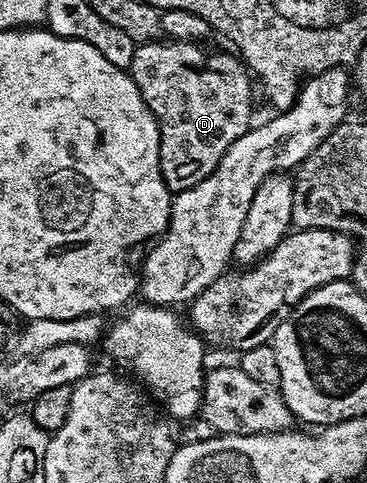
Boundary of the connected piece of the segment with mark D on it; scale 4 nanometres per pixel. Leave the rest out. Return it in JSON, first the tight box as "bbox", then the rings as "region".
{"bbox":[129,39,252,194],"region":[[[162,39],[150,44],[138,45],[133,54],[129,69],[145,106],[155,115],[159,127],[159,165],[165,186],[172,194],[178,194],[197,186],[225,158],[225,150],[241,138],[252,127],[251,120],[251,80],[252,73],[238,55],[230,51],[219,52],[215,56],[215,65],[207,64],[207,56],[198,43],[164,42]]]}

